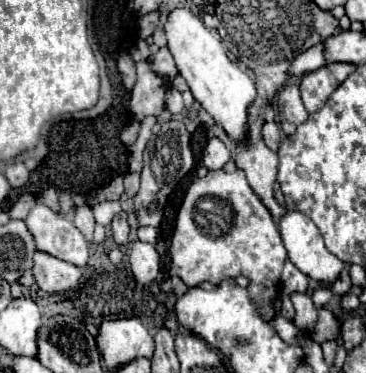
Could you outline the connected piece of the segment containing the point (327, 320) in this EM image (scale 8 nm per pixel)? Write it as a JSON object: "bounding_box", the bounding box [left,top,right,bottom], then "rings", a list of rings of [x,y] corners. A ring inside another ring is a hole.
{"bounding_box":[310,309,340,345],"rings":[[[320,309],[318,311],[318,323],[310,331],[312,341],[316,341],[318,345],[322,345],[326,341],[336,341],[338,335],[340,335],[340,323],[338,323],[338,319],[328,309]]]}

